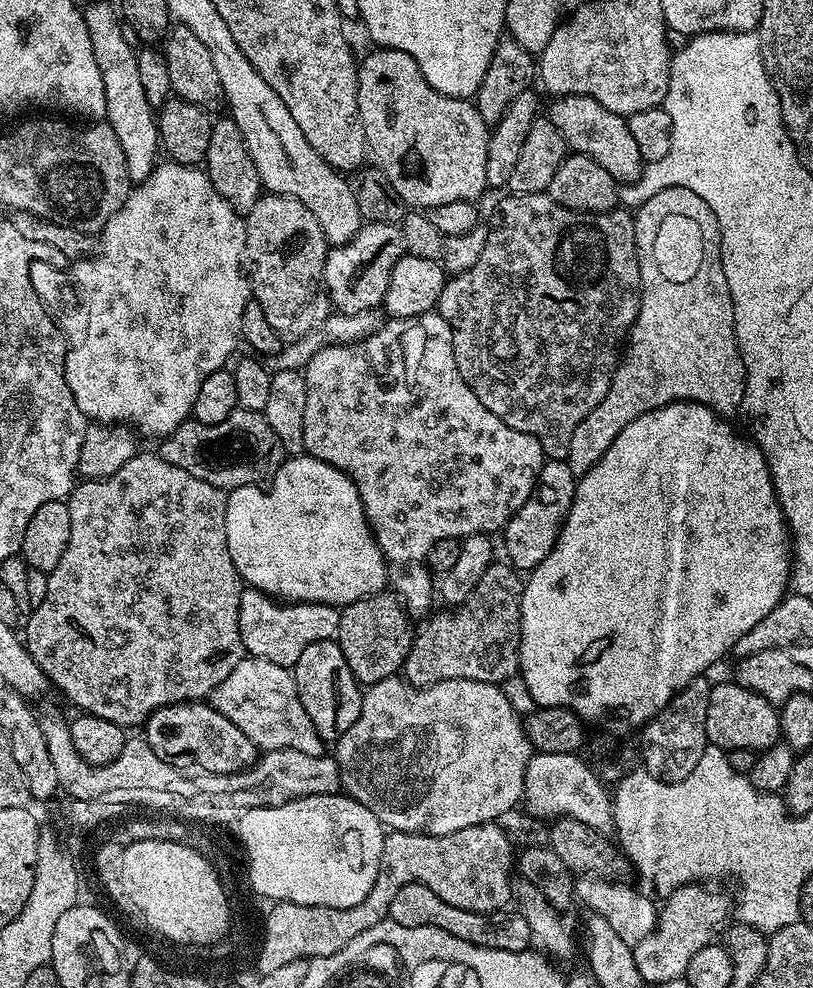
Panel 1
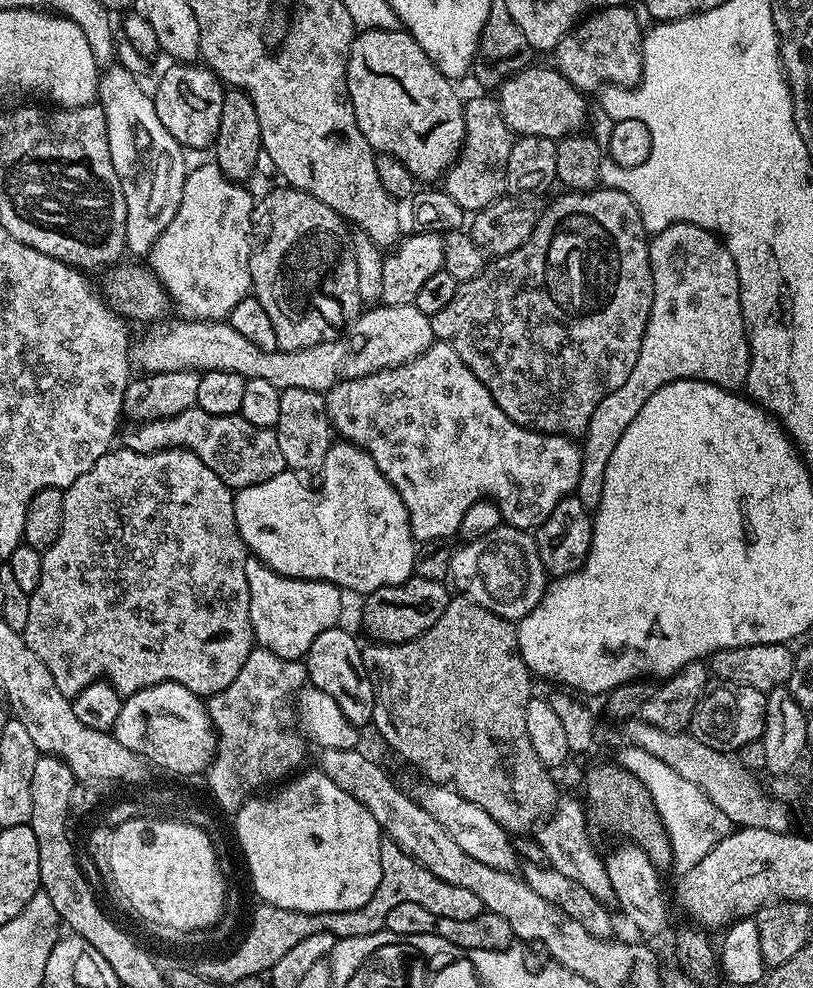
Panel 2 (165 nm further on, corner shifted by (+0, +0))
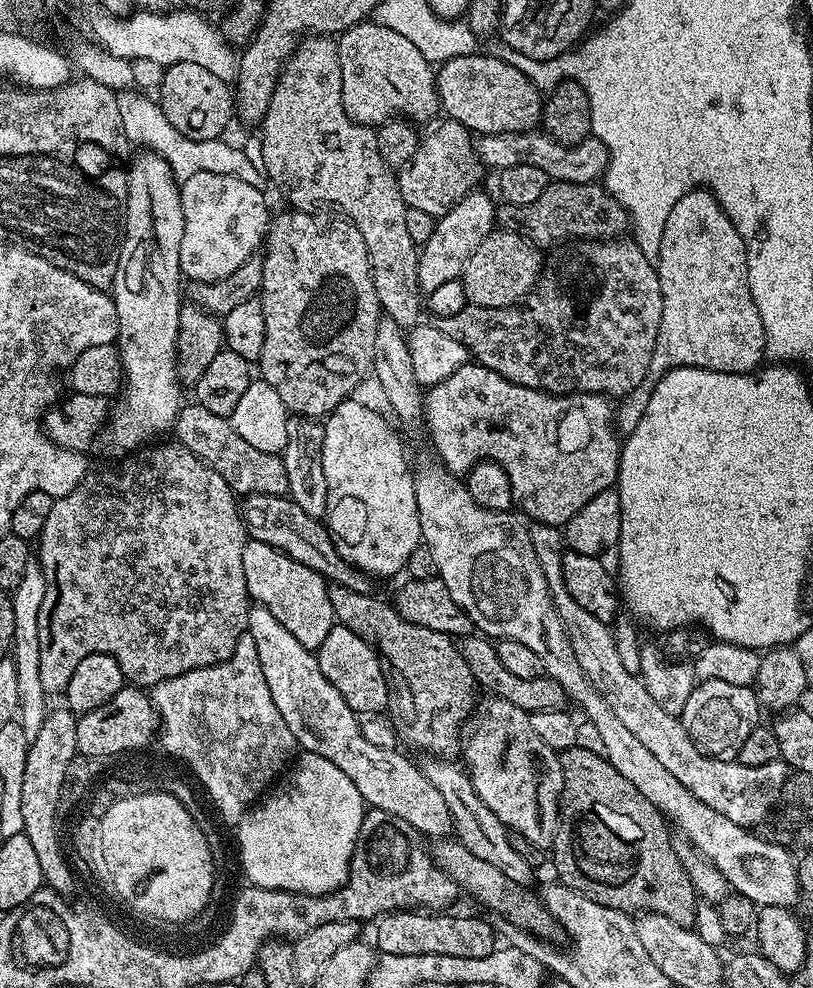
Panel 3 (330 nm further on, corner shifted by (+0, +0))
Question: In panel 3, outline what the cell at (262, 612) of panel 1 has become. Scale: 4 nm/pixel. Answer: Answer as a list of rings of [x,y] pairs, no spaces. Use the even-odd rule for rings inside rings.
[[[251,539],[242,550],[242,570],[248,595],[257,605],[270,610],[274,618],[286,630],[290,630],[302,646],[311,650],[322,646],[326,634],[330,634],[333,624],[337,623],[334,610],[330,606],[328,581],[309,567],[288,557],[282,550]]]

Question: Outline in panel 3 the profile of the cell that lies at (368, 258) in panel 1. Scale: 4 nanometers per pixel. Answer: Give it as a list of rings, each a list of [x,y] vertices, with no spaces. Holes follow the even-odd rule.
[[[480,191],[466,193],[459,202],[439,217],[434,234],[430,234],[430,238],[419,249],[416,265],[421,293],[433,292],[445,282],[460,279],[466,262],[470,262],[470,254],[474,254],[474,250],[478,250],[478,246],[482,246],[484,239],[497,227],[497,201],[492,201],[486,193]]]

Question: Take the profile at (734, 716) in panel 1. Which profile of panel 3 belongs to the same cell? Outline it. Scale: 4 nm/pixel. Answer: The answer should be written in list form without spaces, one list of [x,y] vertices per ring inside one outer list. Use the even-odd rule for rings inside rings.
[[[705,680],[697,683],[679,717],[693,744],[700,751],[716,760],[736,760],[750,730],[761,723],[760,712],[762,713],[762,705],[752,688],[733,686],[731,682]]]

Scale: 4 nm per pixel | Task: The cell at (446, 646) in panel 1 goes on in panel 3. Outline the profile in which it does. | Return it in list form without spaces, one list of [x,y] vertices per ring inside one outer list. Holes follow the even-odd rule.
[[[337,586],[329,587],[328,593],[339,624],[354,630],[358,638],[371,646],[394,677],[390,688],[394,703],[390,712],[396,715],[394,728],[399,739],[424,752],[420,754],[451,757],[455,748],[457,751],[464,721],[478,700],[476,675],[460,653],[457,641],[438,630],[426,630],[414,622],[406,622],[389,601],[387,604],[379,600],[379,595],[367,596]]]

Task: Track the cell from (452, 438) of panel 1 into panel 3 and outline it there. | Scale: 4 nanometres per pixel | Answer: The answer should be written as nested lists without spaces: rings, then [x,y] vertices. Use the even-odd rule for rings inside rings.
[[[475,362],[462,365],[444,381],[427,389],[423,423],[428,424],[428,436],[440,455],[437,456],[439,463],[450,473],[467,474],[481,460],[500,464],[506,470],[506,478],[510,478],[515,507],[529,521],[538,524],[567,524],[594,494],[602,494],[602,490],[615,485],[620,469],[622,440],[616,430],[609,397],[595,396],[593,392],[557,394],[527,388]]]

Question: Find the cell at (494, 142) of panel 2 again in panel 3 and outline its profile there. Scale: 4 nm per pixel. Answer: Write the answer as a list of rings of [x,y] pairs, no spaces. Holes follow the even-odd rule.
[[[447,118],[441,119],[436,126],[429,136],[421,139],[412,161],[399,169],[398,183],[408,207],[439,218],[479,185],[476,183],[486,175],[486,169],[476,152],[473,133],[466,126]]]

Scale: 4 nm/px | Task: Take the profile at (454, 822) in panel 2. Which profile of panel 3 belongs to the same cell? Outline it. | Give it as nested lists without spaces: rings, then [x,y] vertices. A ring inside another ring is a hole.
[[[257,604],[249,607],[246,632],[256,643],[260,665],[272,699],[292,731],[297,745],[303,751],[316,753],[327,761],[333,762],[334,766],[342,770],[346,778],[350,778],[350,782],[356,785],[369,807],[386,810],[387,813],[394,814],[394,818],[402,818],[402,822],[410,822],[410,826],[414,826],[414,830],[418,830],[421,837],[444,838],[453,831],[452,815],[450,810],[446,810],[446,802],[442,800],[442,794],[438,794],[438,790],[431,785],[430,780],[421,774],[417,761],[407,760],[399,749],[378,748],[364,738],[357,713],[342,698],[342,694],[339,694],[338,690],[335,690],[334,686],[327,681],[311,649],[302,646],[294,634],[274,618],[270,610]]]

